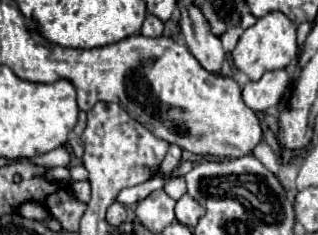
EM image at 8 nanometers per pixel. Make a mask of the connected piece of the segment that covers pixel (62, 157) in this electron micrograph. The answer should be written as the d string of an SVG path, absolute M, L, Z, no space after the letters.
M59 147L48 153L39 155L32 159L36 165L44 167L68 167L70 165L70 155L64 147Z

